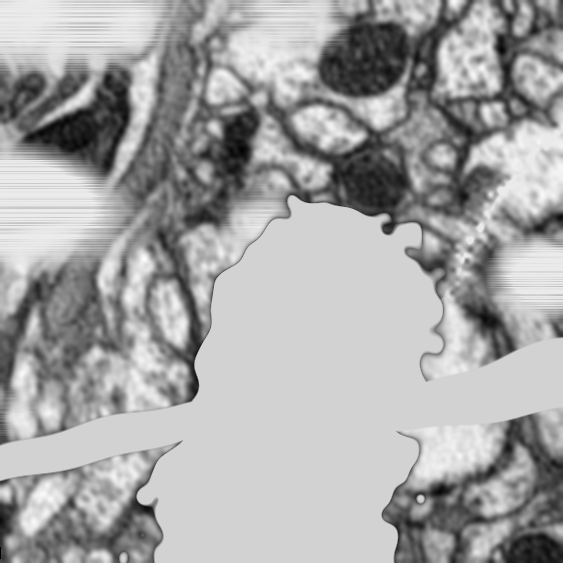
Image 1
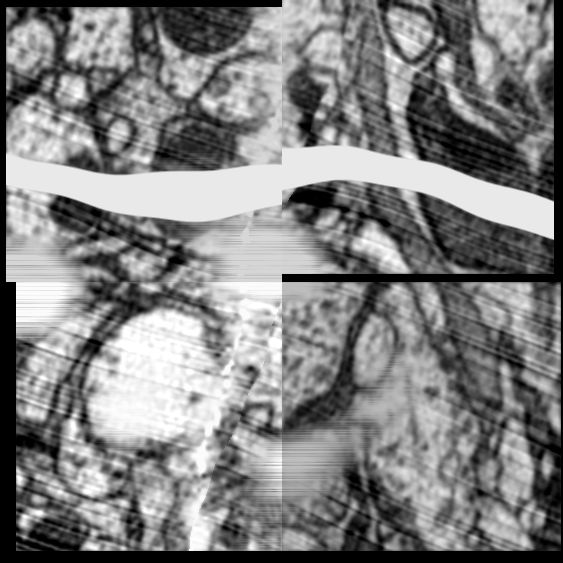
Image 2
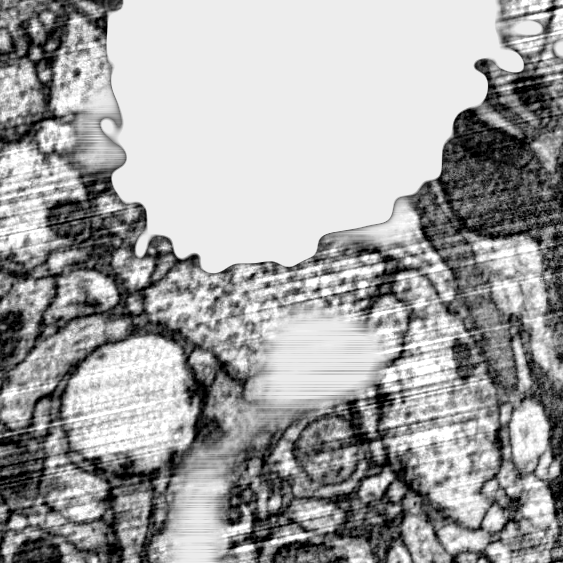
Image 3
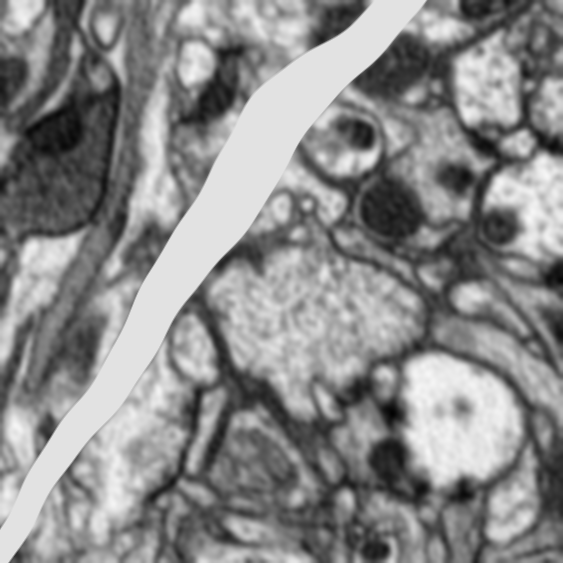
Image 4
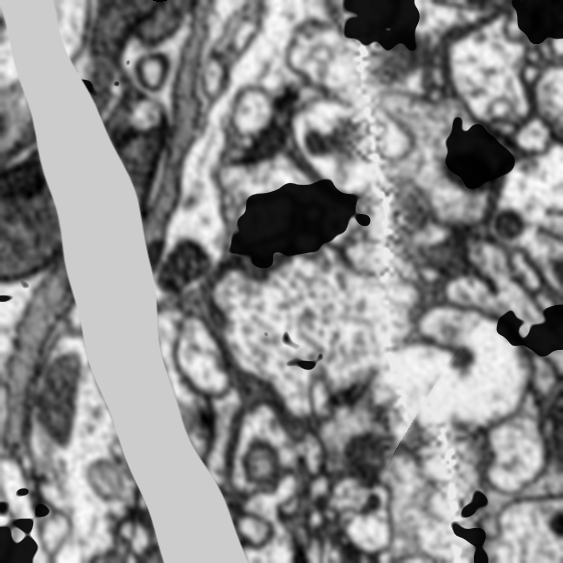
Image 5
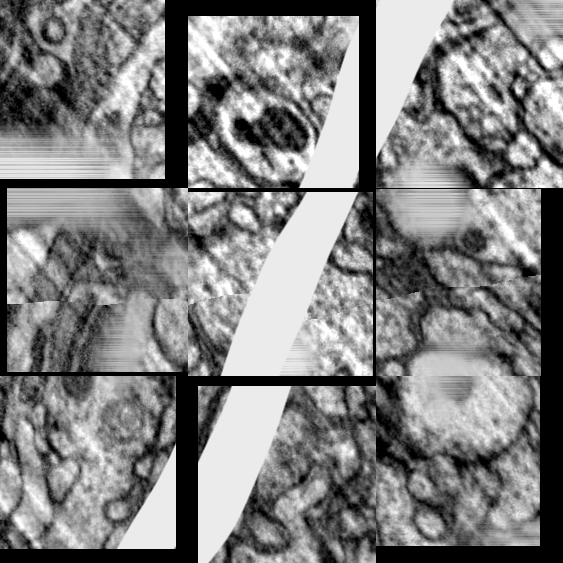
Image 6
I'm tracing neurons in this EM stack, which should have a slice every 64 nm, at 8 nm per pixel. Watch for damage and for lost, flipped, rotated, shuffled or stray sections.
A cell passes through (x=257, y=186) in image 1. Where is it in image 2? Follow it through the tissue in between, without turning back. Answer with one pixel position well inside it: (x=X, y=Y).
(x=274, y=216)

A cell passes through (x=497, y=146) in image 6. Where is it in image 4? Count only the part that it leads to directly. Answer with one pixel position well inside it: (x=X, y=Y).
(x=487, y=133)

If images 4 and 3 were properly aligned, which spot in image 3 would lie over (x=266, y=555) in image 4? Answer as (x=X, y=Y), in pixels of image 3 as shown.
(x=318, y=537)

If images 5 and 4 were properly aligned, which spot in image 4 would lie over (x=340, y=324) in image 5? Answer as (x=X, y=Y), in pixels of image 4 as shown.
(x=333, y=313)

